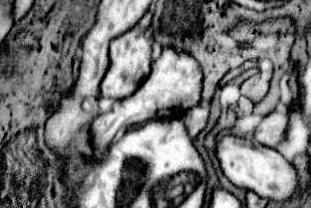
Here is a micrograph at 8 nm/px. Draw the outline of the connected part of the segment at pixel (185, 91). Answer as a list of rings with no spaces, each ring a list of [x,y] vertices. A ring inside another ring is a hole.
[[[165,46],[161,56],[153,62],[149,78],[139,86],[139,90],[123,100],[117,100],[107,114],[101,114],[99,118],[93,120],[91,132],[95,150],[105,150],[121,128],[137,126],[153,118],[179,118],[185,110],[201,102],[201,90],[203,90],[203,70],[199,62],[195,62],[191,54],[179,54],[177,50],[171,50],[171,46]]]

